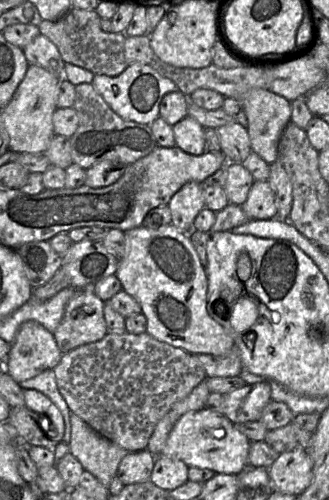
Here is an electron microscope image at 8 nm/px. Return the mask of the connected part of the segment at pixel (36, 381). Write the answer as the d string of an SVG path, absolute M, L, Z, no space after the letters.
M53 369L41 372L39 375L19 383L22 389L35 389L46 395L60 410L64 420L64 436L62 442L69 444L71 439L70 409L58 390Z

